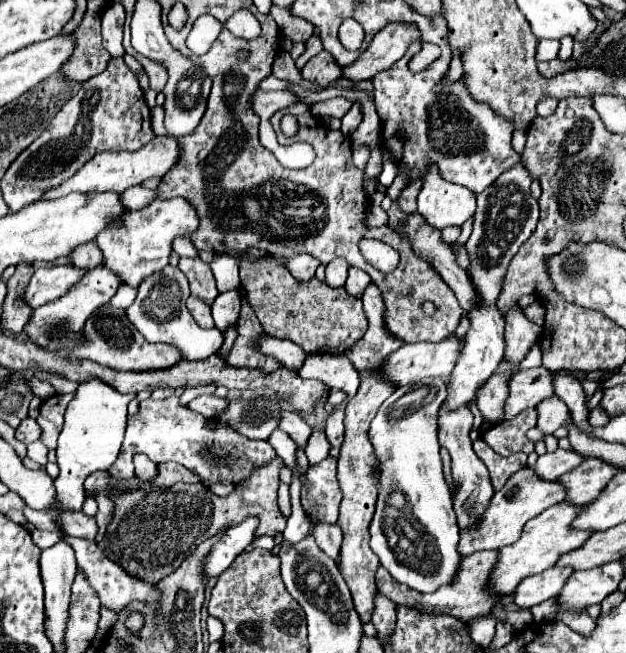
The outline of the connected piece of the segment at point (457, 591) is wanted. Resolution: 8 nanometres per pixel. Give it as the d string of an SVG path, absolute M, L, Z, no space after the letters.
M484 550L484 552L474 552L470 556L464 556L454 582L448 584L448 586L438 588L434 594L420 594L420 592L414 592L412 588L400 584L400 582L394 582L394 578L382 566L376 572L376 584L378 584L378 592L382 596L386 596L388 600L394 600L394 604L398 604L398 606L420 608L422 612L452 614L458 620L466 622L472 616L478 616L482 612L490 612L502 600L502 596L498 596L490 590L490 576L492 576L496 560L498 560L498 550Z

